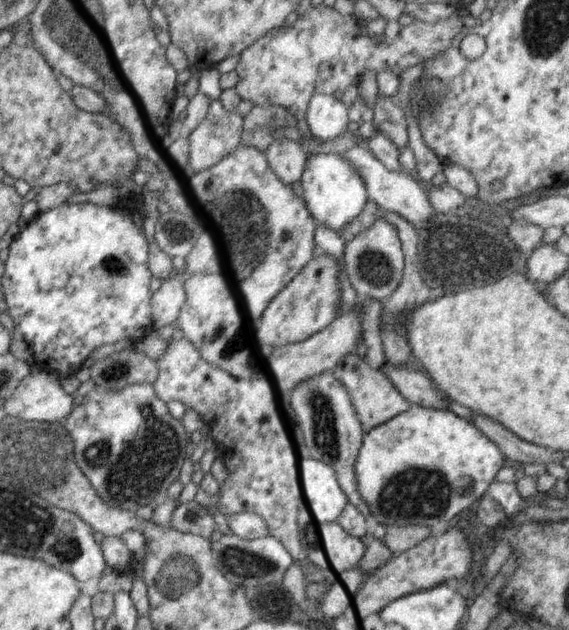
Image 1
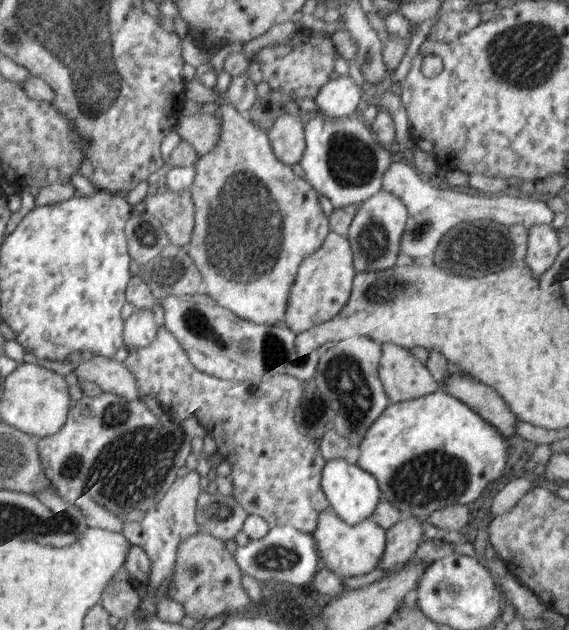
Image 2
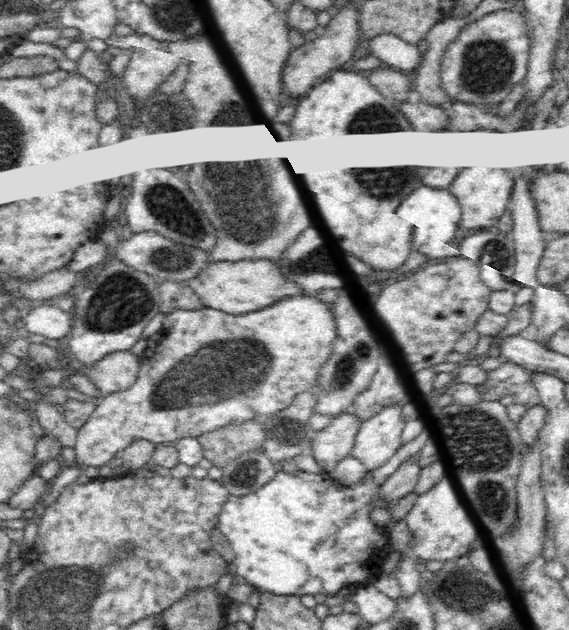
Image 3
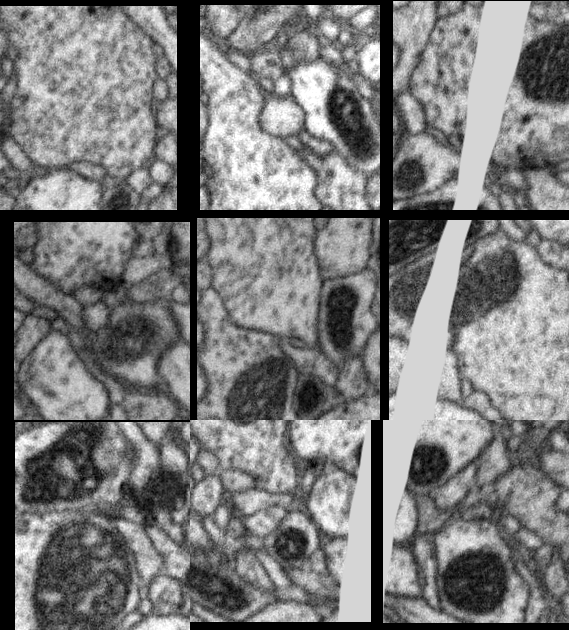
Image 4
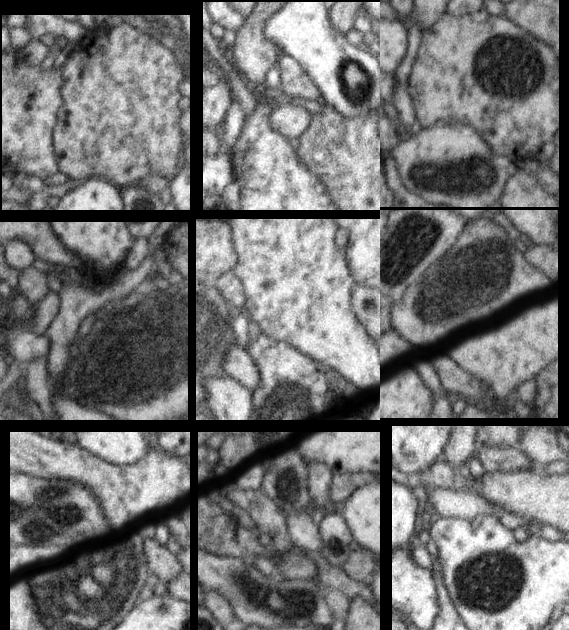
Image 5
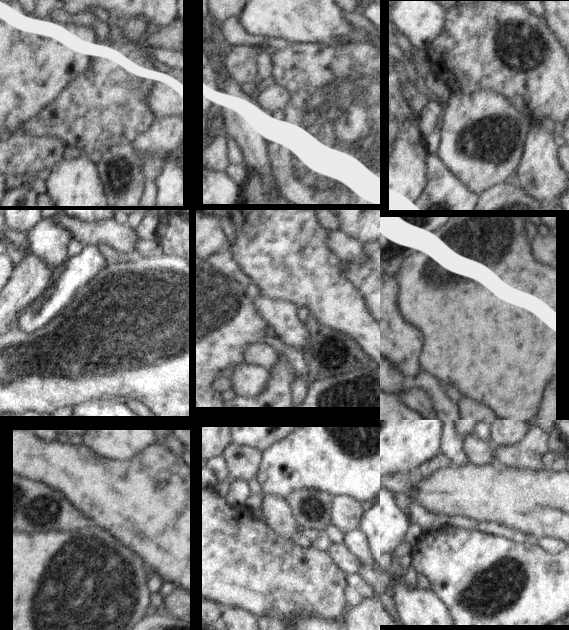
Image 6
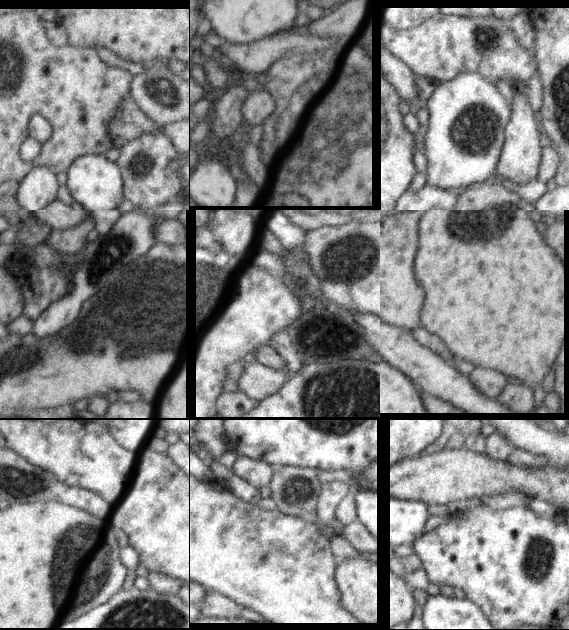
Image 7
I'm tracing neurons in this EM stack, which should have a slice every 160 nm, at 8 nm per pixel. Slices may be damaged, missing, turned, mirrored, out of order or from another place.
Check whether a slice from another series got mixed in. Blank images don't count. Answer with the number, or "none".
none

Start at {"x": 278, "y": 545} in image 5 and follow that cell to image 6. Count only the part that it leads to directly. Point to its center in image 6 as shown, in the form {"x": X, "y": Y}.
{"x": 276, "y": 513}

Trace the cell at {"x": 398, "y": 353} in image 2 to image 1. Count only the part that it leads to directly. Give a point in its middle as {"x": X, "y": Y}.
{"x": 373, "y": 397}

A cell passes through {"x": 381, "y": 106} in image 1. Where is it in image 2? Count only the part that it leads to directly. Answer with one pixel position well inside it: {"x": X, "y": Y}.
{"x": 370, "y": 48}

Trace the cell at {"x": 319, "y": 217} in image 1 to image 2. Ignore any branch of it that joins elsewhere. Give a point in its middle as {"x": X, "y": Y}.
{"x": 343, "y": 159}

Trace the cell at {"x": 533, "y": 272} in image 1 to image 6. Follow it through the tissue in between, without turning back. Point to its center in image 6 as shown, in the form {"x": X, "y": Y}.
{"x": 540, "y": 175}

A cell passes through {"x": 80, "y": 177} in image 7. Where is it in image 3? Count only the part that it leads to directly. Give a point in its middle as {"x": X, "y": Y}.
{"x": 301, "y": 534}

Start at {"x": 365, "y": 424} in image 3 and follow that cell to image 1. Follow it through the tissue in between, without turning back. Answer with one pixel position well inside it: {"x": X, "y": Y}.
{"x": 167, "y": 302}

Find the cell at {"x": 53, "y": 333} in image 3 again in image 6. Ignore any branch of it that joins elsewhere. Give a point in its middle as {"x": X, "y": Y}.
{"x": 420, "y": 18}

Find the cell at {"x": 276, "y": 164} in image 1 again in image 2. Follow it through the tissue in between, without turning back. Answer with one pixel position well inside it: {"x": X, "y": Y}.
{"x": 287, "y": 140}

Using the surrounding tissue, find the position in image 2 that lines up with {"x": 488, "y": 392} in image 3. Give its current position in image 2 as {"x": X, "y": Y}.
{"x": 181, "y": 491}

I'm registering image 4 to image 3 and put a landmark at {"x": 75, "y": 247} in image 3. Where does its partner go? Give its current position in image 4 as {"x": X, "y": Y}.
{"x": 428, "y": 118}

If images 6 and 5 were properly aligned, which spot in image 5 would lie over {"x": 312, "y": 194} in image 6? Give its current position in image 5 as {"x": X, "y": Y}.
{"x": 325, "y": 201}

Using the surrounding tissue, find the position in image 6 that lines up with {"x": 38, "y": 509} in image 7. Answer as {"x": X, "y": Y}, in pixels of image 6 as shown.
{"x": 31, "y": 531}

